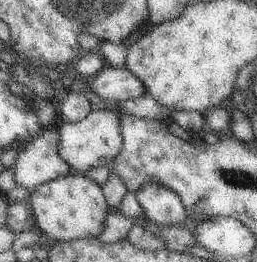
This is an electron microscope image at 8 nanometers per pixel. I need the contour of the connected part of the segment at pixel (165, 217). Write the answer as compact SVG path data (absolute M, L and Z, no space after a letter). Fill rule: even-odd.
M158 182L142 184L135 195L146 217L159 226L184 224L184 217L191 215L180 196Z

